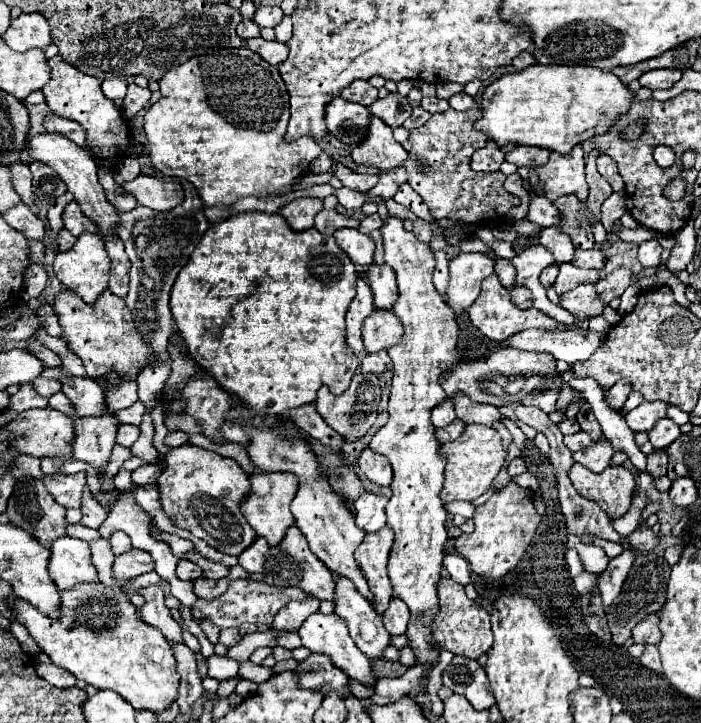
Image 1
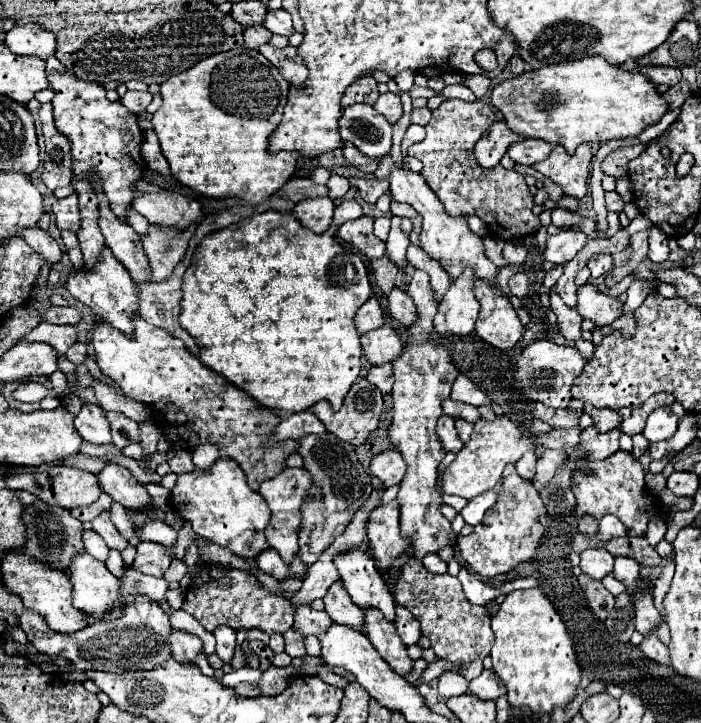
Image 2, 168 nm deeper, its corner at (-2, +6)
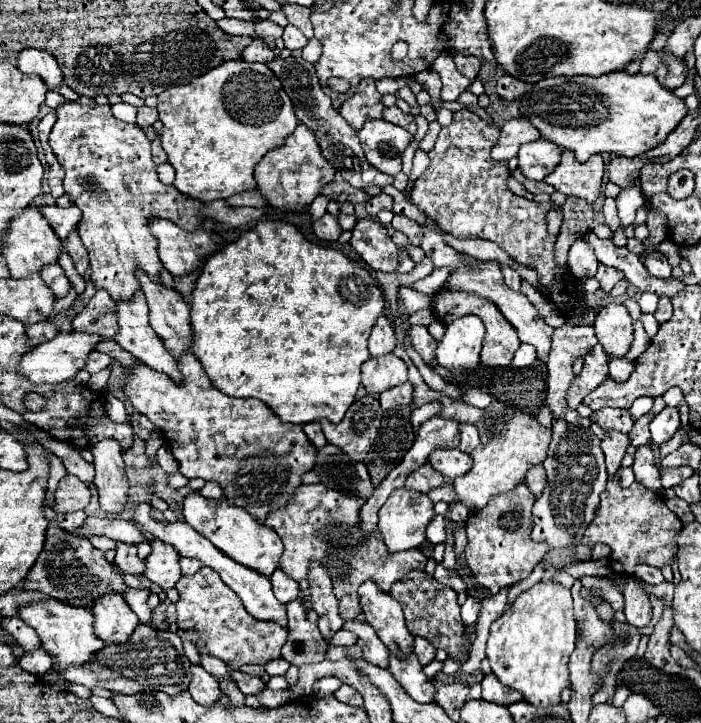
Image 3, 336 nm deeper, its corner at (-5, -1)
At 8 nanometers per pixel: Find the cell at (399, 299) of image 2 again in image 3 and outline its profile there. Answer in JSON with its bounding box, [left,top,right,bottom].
[408,326,436,364]

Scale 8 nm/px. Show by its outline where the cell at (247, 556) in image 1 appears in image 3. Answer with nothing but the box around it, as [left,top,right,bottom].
[270,568,300,604]

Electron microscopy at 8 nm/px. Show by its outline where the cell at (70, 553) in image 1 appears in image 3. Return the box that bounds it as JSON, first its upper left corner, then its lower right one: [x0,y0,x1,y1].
[90,592,138,644]

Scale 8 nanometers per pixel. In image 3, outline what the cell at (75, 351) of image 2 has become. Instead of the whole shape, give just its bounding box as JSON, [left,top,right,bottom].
[86,352,110,374]

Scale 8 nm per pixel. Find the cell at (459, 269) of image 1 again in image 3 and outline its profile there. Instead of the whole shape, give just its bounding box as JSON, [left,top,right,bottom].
[436,316,484,372]

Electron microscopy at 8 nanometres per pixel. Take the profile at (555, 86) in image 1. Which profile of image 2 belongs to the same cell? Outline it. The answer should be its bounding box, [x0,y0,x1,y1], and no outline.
[491,55,669,153]

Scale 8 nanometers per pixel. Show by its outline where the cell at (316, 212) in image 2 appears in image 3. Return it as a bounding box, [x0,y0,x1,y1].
[312,212,342,242]

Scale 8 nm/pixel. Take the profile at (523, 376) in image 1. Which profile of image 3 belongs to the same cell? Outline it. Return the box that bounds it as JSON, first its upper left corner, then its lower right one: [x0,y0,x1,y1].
[568,344,608,408]

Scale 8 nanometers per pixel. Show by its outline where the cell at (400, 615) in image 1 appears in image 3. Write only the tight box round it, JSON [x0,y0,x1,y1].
[414,638,434,664]

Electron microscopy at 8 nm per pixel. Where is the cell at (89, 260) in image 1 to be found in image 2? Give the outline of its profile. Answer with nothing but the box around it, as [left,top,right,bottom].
[65,247,139,337]

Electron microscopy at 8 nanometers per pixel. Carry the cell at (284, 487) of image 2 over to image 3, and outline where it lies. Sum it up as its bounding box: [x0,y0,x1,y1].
[264,484,428,620]

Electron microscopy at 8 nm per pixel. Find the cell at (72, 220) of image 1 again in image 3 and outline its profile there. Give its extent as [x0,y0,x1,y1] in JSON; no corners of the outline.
[40,206,82,240]

